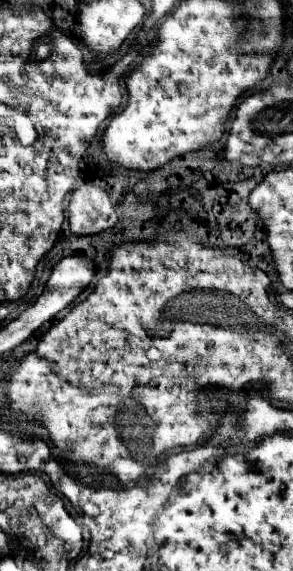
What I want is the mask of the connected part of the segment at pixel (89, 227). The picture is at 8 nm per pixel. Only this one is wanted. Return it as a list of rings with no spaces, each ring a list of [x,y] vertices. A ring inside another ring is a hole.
[[[84,183],[70,197],[68,221],[74,235],[86,237],[112,229],[118,221],[118,215],[110,203],[110,195],[102,187]]]

